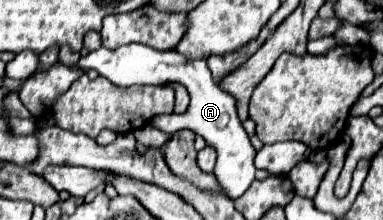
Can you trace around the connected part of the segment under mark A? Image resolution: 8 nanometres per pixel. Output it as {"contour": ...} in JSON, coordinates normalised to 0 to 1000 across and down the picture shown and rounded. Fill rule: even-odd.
{"contour":[[[350,191],[350,200],[313,209],[303,227],[256,218],[225,255],[214,255],[204,273],[204,300],[214,318],[245,309],[261,345],[292,364],[308,391],[426,386],[436,373],[480,382],[496,418],[496,482],[480,509],[480,527],[402,527],[392,564],[433,609],[454,609],[470,582],[496,582],[501,600],[522,609],[538,636],[538,655],[554,655],[569,691],[559,791],[580,845],[580,873],[595,900],[616,909],[653,855],[653,836],[663,827],[663,782],[668,782],[668,755],[663,755],[668,682],[616,518],[616,445],[606,427],[585,418],[554,364],[538,273],[491,273],[475,245],[465,245],[460,227],[428,236],[428,227],[407,227],[381,200]]]}

